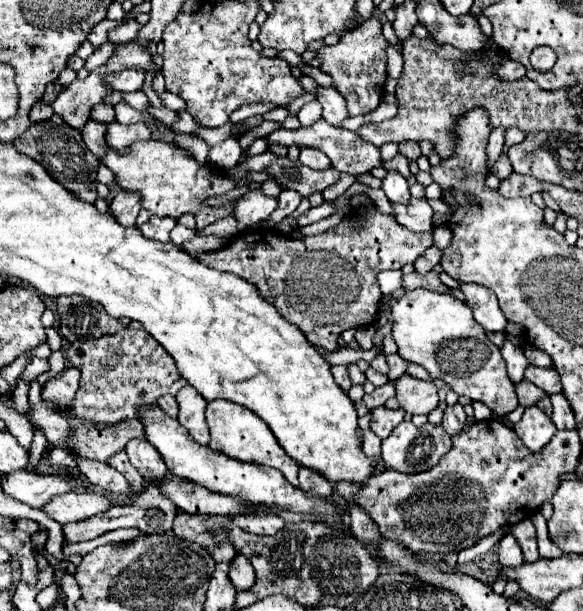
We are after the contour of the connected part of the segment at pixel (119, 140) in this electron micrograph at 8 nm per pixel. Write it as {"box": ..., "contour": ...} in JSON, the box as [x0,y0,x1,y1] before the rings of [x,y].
{"box":[106,122,150,154],"contour":[[[112,122],[108,124],[108,132],[106,132],[106,144],[114,148],[118,154],[126,154],[130,150],[130,144],[138,140],[148,140],[148,138],[150,138],[150,130],[146,128],[144,122],[130,124],[130,126]]]}

